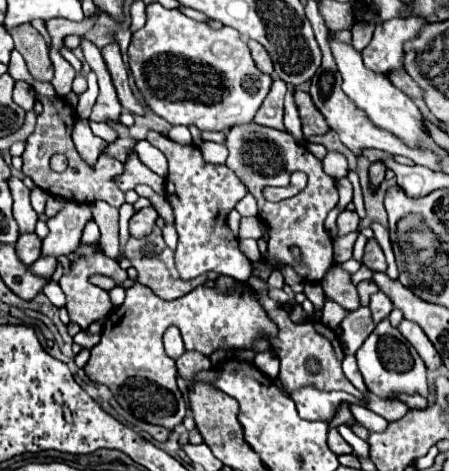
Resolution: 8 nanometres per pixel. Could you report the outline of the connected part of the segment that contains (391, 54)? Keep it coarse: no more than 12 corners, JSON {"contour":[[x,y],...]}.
{"contour":[[421,18],[379,24],[361,52],[365,66],[385,76],[403,68],[403,44],[423,26]]}

